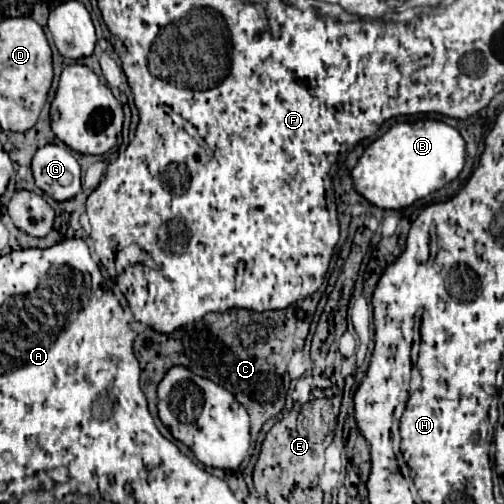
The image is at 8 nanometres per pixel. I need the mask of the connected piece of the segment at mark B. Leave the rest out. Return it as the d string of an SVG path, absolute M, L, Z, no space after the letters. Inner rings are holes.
M418 120L414 124L398 122L384 136L374 140L364 150L358 164L352 168L352 180L354 180L356 192L364 196L370 204L382 210L402 210L402 208L412 206L416 200L440 190L448 182L452 182L462 172L464 158L466 158L464 140L456 128L438 120Z

